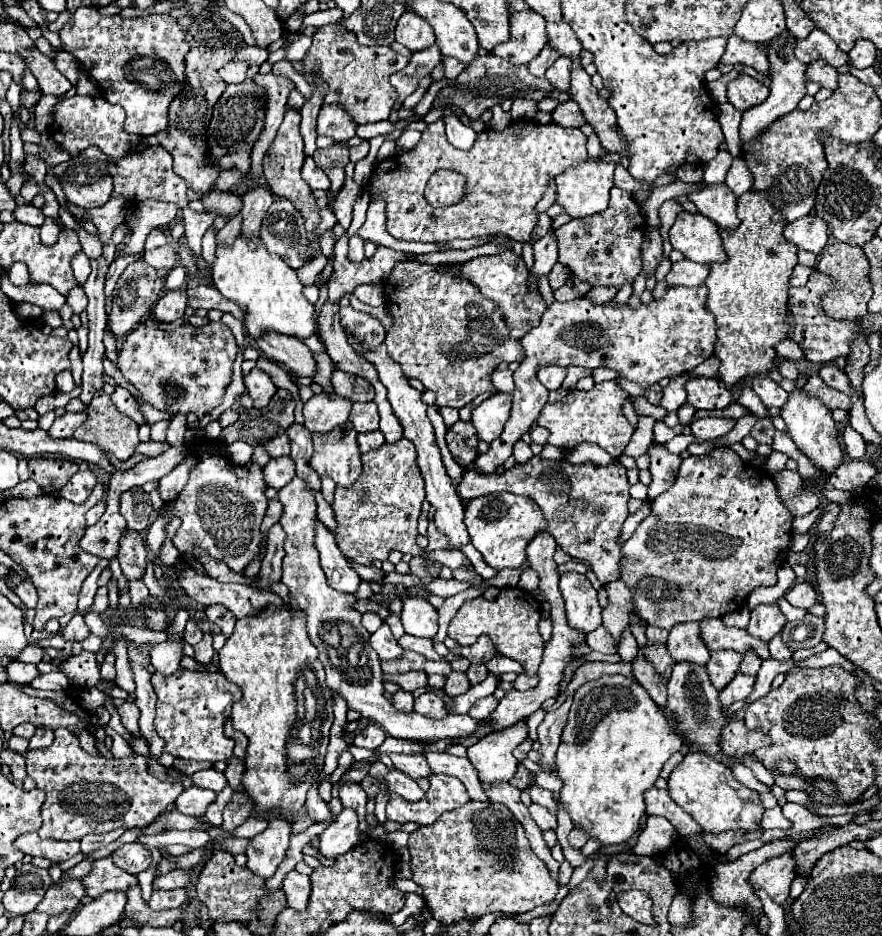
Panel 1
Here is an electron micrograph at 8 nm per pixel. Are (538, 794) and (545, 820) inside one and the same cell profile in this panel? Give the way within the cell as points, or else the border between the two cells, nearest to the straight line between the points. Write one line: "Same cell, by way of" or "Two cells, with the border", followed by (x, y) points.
Two cells, with the border (531, 802), (537, 803), (538, 805), (545, 807), (547, 810), (549, 810), (549, 812), (552, 815), (556, 816)

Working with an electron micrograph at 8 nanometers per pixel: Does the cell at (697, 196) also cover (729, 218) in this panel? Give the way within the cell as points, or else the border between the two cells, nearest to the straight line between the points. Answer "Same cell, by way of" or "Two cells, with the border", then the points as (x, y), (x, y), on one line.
Same cell, by way of (714, 206)

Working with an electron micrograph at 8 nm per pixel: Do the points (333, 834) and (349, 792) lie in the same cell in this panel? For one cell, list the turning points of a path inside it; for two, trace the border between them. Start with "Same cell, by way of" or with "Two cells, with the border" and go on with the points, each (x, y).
Two cells, with the border (343, 808), (353, 809), (357, 813), (359, 821), (358, 829), (362, 835)

